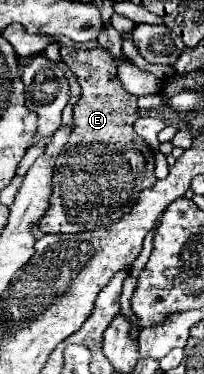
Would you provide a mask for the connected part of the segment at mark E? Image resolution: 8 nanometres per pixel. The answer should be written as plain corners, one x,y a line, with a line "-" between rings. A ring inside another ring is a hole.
96,46
96,48
92,48
92,50
60,48
60,58
62,58
62,62
64,62
66,66
70,66
70,70
74,72
74,76
78,78
78,84
80,84
80,88
82,88
82,94
80,94
80,100
78,100
76,106
74,106
74,130
72,130
70,142
68,142
70,148
64,148
62,154
58,156
58,160
56,160
56,170
54,170
54,192
52,192
50,208
48,208
46,216
40,220
40,226
38,226
38,228
40,228
44,234
78,234
78,232
90,232
92,228
106,228
106,226
118,222
122,214
130,212
130,208
134,206
134,200
138,200
138,192
150,188
158,178
154,176
154,152
152,152
152,148
134,132
134,126
132,126
134,120
138,118
138,114
136,114
136,110
138,110
136,100
138,100
138,98
136,98
136,96
130,96
130,94
122,88
122,82
120,82
120,78
118,78
118,68
116,68
114,56
112,56
106,48

